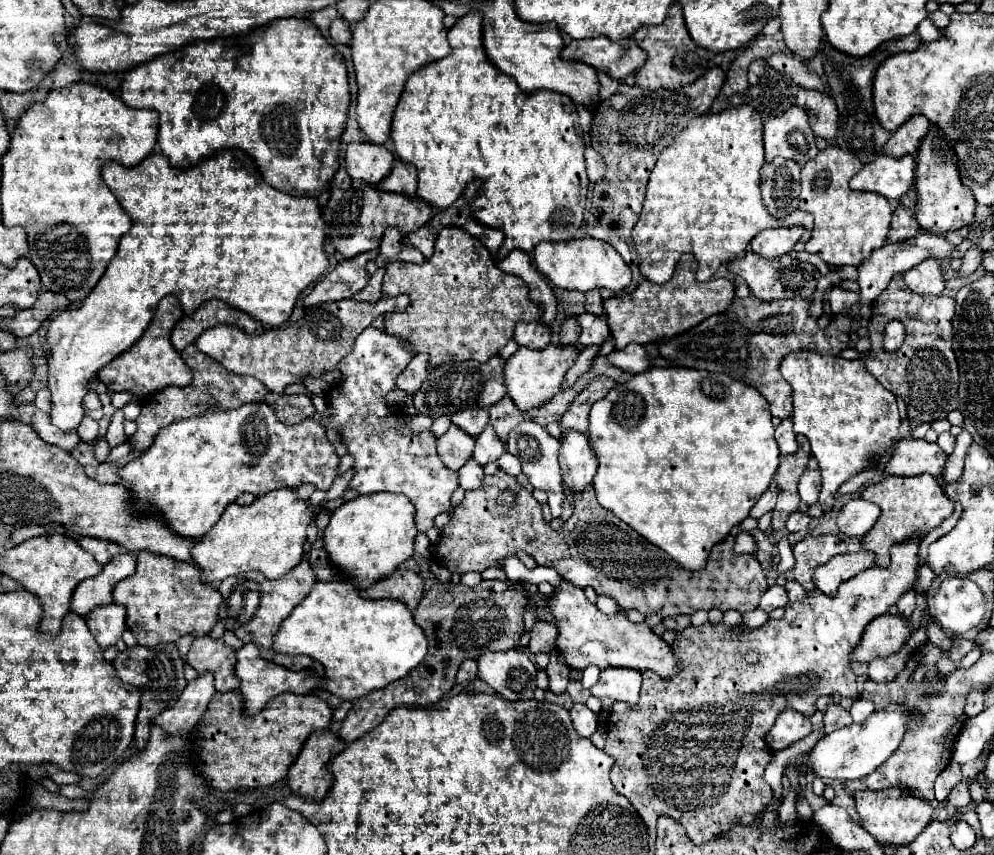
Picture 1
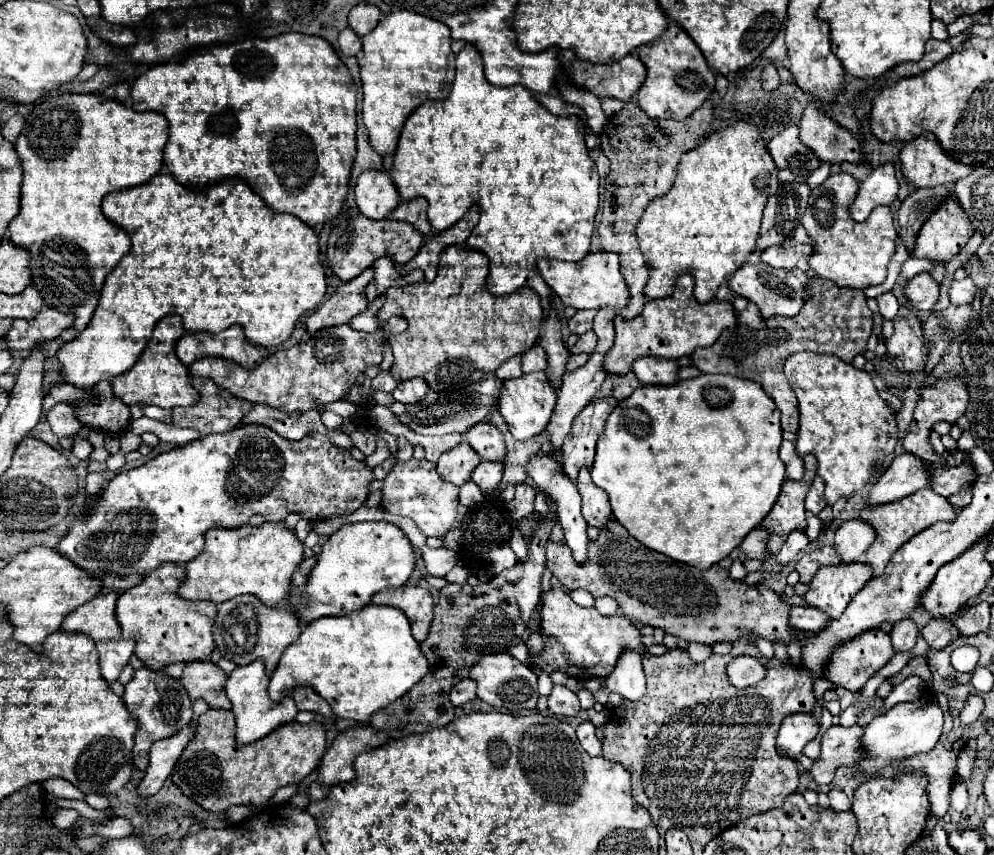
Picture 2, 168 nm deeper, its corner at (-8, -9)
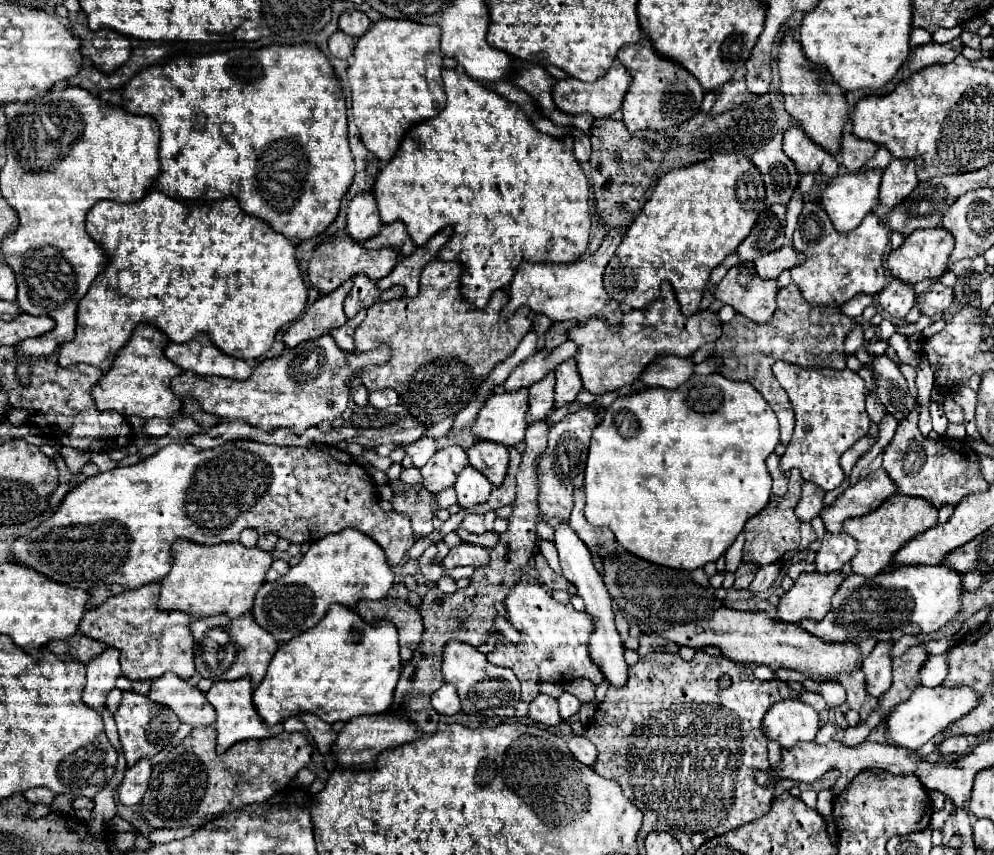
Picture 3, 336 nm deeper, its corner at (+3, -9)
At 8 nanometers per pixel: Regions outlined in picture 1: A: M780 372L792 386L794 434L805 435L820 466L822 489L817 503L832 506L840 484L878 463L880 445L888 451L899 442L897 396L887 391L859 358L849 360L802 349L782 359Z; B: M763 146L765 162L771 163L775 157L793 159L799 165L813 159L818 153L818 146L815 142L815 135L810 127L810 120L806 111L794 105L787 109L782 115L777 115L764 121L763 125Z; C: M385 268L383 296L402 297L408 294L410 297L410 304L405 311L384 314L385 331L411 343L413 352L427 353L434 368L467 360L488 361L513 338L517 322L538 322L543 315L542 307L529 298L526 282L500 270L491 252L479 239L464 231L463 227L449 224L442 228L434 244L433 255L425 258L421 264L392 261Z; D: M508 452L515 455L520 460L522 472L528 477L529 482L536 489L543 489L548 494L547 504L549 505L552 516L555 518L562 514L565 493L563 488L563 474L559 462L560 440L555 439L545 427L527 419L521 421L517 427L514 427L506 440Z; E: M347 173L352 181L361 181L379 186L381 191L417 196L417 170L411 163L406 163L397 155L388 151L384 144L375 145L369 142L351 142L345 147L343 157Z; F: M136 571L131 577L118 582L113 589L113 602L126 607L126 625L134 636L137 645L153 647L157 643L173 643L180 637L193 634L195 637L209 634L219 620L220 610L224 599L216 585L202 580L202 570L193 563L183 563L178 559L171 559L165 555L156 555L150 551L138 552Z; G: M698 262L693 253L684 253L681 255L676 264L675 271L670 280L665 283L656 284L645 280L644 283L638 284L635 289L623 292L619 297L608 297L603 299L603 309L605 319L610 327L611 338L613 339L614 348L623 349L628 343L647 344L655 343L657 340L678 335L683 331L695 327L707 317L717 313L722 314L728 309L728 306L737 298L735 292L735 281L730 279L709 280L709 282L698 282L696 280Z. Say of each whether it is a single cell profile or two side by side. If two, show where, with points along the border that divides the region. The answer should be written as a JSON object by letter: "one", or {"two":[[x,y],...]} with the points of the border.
{"A":"one","B":"one","C":"one","D":"one","E":{"two":[[396,155],[388,173],[377,184]]},"F":"one","G":"one"}

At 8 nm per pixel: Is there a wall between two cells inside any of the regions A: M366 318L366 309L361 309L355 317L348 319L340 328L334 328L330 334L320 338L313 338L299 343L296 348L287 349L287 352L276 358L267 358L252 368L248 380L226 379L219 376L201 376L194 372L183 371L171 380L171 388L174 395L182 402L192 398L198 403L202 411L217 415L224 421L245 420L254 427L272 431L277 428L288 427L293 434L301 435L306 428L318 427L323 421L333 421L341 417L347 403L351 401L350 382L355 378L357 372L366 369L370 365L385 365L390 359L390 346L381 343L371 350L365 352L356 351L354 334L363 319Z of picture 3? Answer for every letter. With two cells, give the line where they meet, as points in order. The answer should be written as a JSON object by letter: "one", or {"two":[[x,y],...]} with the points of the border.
{"A":{"two":[[330,334],[342,350],[355,351]]}}

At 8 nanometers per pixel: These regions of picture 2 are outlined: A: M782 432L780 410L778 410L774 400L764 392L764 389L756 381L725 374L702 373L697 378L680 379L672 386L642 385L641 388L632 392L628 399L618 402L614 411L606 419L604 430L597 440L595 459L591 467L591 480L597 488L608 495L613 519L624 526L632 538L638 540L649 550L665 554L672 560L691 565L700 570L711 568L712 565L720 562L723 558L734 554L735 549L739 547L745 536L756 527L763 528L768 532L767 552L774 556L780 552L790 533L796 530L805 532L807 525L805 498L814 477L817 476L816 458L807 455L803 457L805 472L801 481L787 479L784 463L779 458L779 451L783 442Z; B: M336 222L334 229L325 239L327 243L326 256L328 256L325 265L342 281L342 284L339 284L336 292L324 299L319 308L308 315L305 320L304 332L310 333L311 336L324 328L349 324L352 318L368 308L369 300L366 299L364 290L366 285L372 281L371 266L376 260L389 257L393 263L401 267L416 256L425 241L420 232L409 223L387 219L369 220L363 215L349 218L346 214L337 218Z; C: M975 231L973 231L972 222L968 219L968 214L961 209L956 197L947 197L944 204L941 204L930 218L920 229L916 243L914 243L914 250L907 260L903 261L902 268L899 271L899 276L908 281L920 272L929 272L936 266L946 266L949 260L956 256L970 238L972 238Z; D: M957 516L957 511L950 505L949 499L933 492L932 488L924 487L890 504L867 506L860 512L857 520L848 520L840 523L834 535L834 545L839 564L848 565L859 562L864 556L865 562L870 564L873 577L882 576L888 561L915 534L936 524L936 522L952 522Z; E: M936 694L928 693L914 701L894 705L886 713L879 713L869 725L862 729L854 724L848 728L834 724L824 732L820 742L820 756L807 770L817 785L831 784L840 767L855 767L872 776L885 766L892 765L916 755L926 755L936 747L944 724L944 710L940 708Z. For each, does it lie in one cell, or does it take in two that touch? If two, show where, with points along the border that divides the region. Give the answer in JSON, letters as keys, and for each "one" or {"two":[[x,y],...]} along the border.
{"A":{"two":[[786,478],[781,484],[777,498],[767,514],[759,522],[759,526]]},"B":{"two":[[370,268],[364,269],[358,275],[342,283]]},"C":{"two":[[911,256],[928,259],[945,263]]},"D":{"two":[[858,519],[863,519],[868,523],[875,533],[873,542],[864,552],[864,555]]},"E":{"two":[[863,729],[860,743],[865,757],[854,766]]}}

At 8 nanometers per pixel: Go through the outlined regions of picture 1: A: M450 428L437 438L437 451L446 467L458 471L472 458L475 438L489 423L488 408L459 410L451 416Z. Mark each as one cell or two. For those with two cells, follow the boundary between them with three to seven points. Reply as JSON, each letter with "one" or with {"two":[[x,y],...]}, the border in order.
{"A":{"two":[[452,424],[464,430],[475,437]]}}

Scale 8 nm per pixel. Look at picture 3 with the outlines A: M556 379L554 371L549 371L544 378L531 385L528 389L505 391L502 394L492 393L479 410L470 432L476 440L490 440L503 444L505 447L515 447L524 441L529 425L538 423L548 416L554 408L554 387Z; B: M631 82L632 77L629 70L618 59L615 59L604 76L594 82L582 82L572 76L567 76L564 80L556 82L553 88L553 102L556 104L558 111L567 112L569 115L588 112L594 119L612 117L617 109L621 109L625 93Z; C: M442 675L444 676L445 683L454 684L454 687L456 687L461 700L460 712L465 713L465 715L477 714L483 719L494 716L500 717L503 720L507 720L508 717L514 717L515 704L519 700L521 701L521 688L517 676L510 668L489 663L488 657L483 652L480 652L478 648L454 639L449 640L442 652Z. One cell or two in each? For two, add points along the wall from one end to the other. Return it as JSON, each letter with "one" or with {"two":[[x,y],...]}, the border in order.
{"A":{"two":[[528,388],[528,412],[525,419],[530,424]]},"B":"one","C":"one"}

